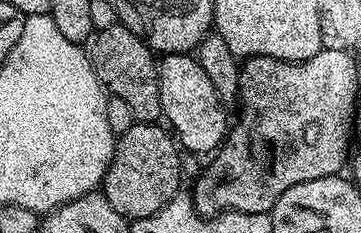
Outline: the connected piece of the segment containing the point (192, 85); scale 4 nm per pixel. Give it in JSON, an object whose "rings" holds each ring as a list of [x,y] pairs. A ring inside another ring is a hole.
{"rings":[[[168,54],[159,61],[160,97],[163,119],[174,133],[181,149],[212,154],[224,143],[230,131],[230,116],[214,90],[214,82],[192,54]]]}

